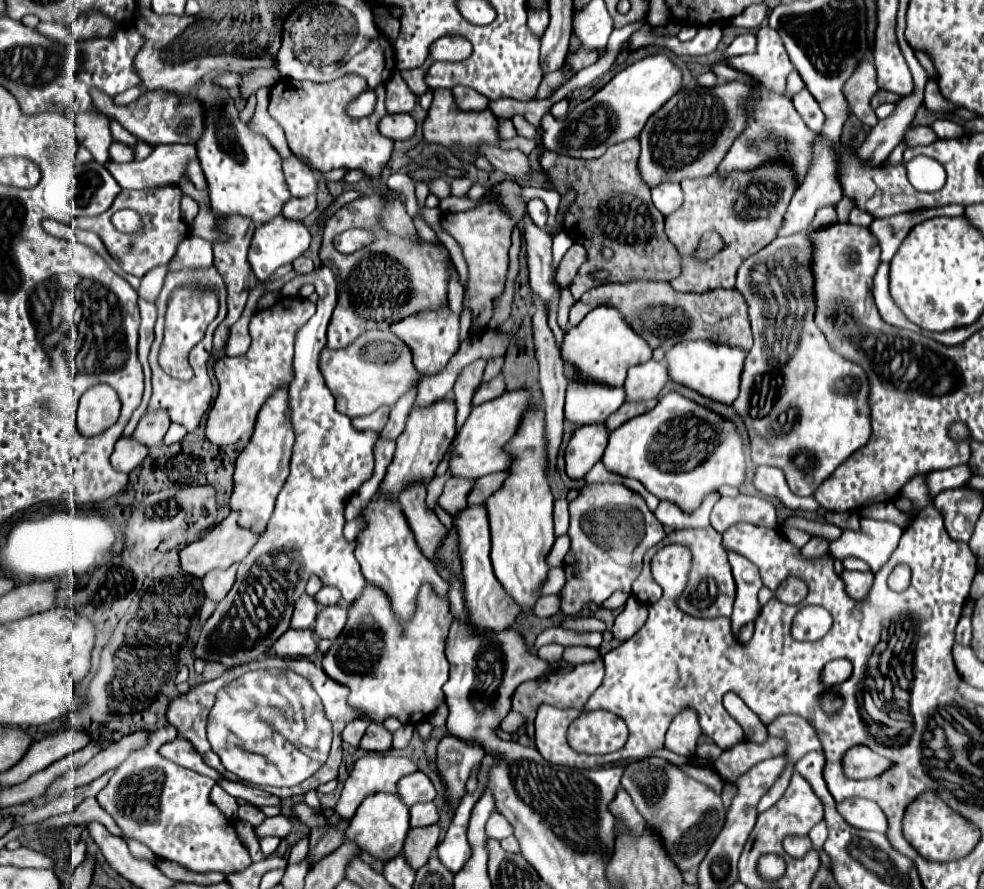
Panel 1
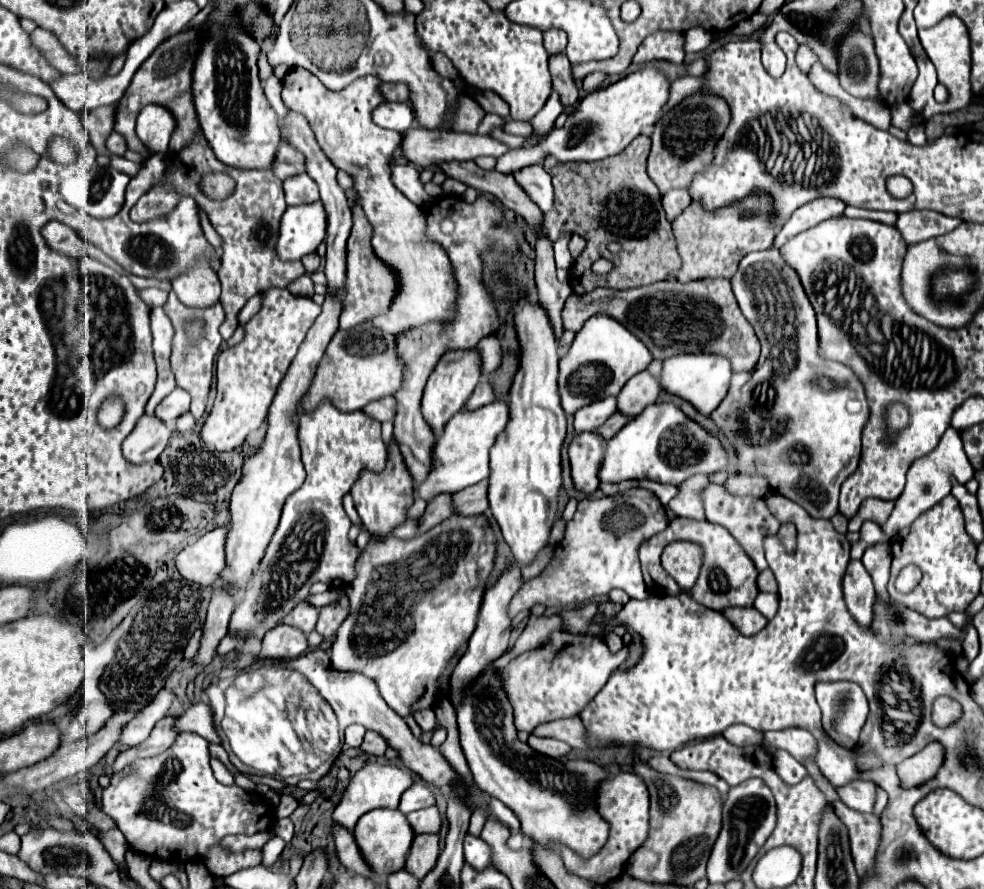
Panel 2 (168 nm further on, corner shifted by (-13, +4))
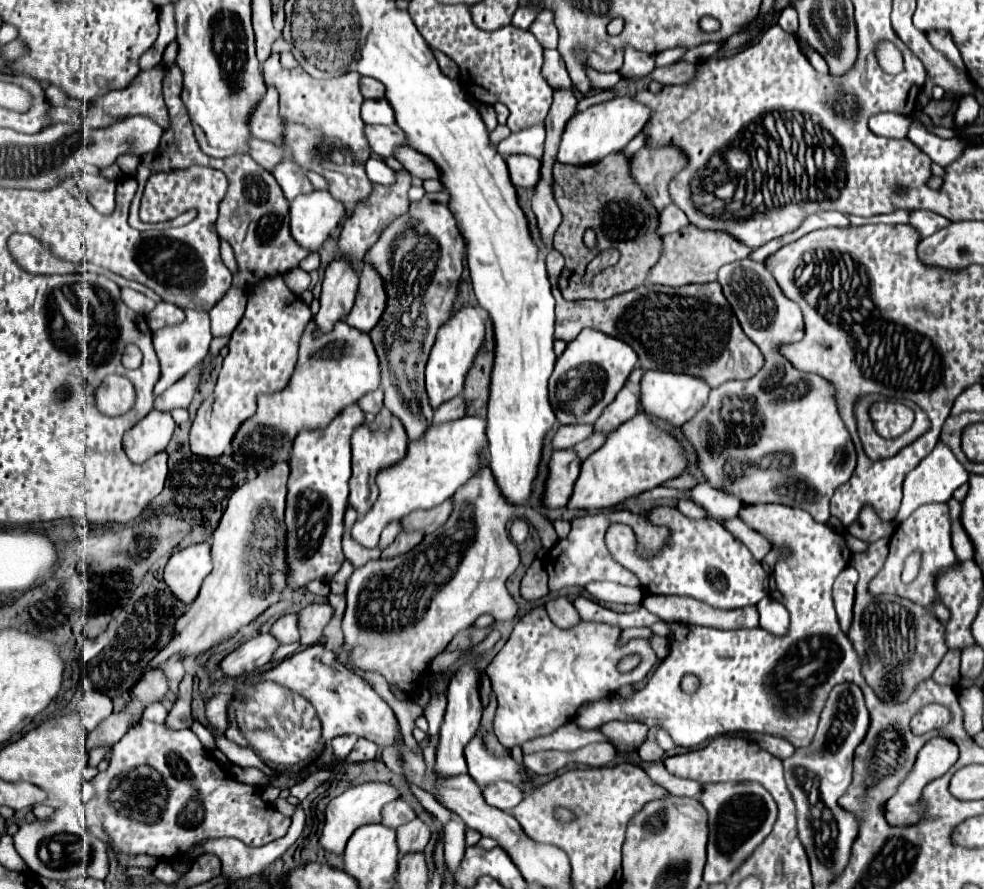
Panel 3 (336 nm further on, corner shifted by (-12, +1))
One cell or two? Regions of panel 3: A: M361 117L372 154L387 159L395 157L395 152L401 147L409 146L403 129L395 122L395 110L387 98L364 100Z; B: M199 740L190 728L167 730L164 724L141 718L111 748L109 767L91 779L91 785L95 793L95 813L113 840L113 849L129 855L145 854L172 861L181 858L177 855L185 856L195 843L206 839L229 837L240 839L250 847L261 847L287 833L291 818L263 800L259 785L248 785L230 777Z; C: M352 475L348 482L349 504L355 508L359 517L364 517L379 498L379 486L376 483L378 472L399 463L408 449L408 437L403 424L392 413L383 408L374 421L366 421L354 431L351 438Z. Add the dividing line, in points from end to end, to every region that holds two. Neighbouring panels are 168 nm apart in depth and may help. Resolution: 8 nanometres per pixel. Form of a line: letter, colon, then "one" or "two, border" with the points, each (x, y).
A: two, border (365, 124), (381, 124), (396, 124)
B: one
C: one

